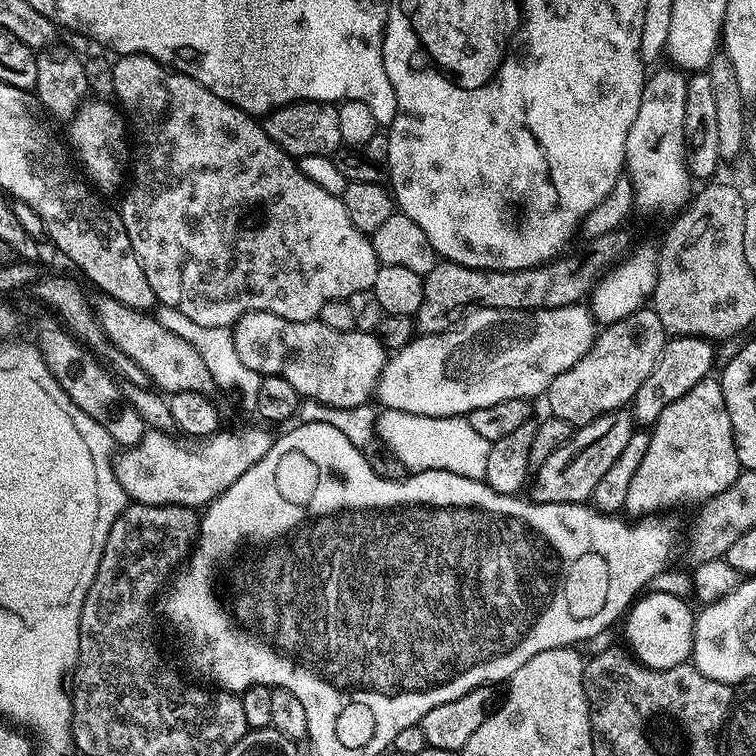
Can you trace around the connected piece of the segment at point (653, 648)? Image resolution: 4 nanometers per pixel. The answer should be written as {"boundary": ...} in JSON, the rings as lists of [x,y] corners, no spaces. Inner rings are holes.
{"boundary":[[[651,592],[641,595],[628,609],[623,621],[624,636],[632,647],[631,655],[644,667],[666,670],[685,663],[691,657],[696,622],[693,609],[688,609],[686,601],[679,600],[672,592]]]}

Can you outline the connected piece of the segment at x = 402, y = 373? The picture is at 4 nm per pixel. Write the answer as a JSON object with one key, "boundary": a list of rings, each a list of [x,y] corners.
{"boundary":[[[583,303],[562,306],[561,308],[539,308],[538,310],[494,310],[493,308],[477,308],[468,313],[456,327],[439,332],[438,334],[420,334],[411,340],[402,350],[391,353],[385,359],[384,369],[380,375],[380,381],[376,384],[375,399],[381,400],[381,405],[390,410],[402,410],[406,414],[418,414],[419,416],[464,416],[473,412],[478,406],[494,406],[494,402],[502,402],[510,398],[531,401],[532,396],[543,397],[547,393],[550,382],[562,374],[562,370],[570,370],[586,350],[595,342],[598,335],[598,324],[591,311]]]}

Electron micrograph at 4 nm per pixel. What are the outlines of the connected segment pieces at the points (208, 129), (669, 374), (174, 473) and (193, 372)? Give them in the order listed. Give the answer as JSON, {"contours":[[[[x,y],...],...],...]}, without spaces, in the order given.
{"contours":[[[[130,54],[129,56],[120,56],[117,64],[112,68],[112,92],[115,103],[118,105],[127,127],[130,129],[130,140],[136,145],[132,148],[132,168],[130,164],[130,176],[132,172],[132,181],[123,189],[124,197],[118,203],[118,211],[122,222],[126,226],[126,234],[130,234],[130,246],[134,246],[134,254],[138,254],[138,266],[142,266],[142,274],[146,274],[146,282],[150,282],[150,290],[154,290],[157,301],[165,308],[173,308],[182,314],[186,314],[186,318],[190,318],[193,322],[198,322],[198,326],[214,326],[215,328],[232,328],[246,314],[251,312],[269,312],[270,314],[278,314],[278,318],[286,318],[290,322],[306,322],[307,320],[315,320],[319,317],[322,306],[328,302],[335,300],[347,301],[350,294],[358,294],[358,290],[372,290],[374,286],[374,278],[378,278],[378,270],[380,263],[374,254],[374,246],[371,239],[362,231],[358,230],[358,226],[354,226],[354,222],[350,222],[350,214],[346,214],[346,206],[343,199],[334,194],[326,194],[326,190],[322,190],[322,186],[314,186],[314,182],[310,182],[310,178],[306,178],[306,174],[302,174],[299,163],[287,152],[283,152],[274,143],[268,135],[264,133],[264,125],[255,116],[248,115],[241,108],[235,108],[230,102],[226,102],[222,98],[218,98],[218,94],[214,94],[206,86],[199,84],[194,78],[190,78],[181,72],[173,72],[167,64],[160,64],[154,58],[143,56],[142,54]]],[[[672,336],[665,339],[664,349],[646,382],[638,386],[638,394],[633,398],[630,405],[630,412],[634,417],[635,423],[640,426],[651,426],[655,424],[656,419],[686,390],[694,390],[698,382],[709,379],[712,368],[712,359],[715,358],[716,352],[713,341],[706,340],[702,336]]],[[[259,427],[236,428],[233,432],[227,432],[227,430],[216,432],[203,441],[204,456],[192,448],[183,448],[174,437],[168,436],[172,434],[167,431],[145,431],[143,438],[133,448],[123,449],[115,457],[116,477],[122,490],[128,495],[129,501],[138,504],[181,504],[184,508],[199,509],[201,506],[211,504],[231,484],[238,482],[238,478],[242,478],[242,474],[246,474],[246,470],[250,470],[250,466],[254,466],[259,460],[266,458],[266,450],[270,450],[274,436],[273,433],[268,433],[271,431],[267,427]]],[[[104,293],[94,294],[90,298],[90,307],[105,338],[113,347],[119,349],[121,355],[134,361],[157,389],[168,394],[174,392],[212,394],[217,391],[215,382],[210,378],[210,370],[206,370],[206,362],[199,357],[198,350],[195,350],[190,342],[183,341],[178,334],[167,330],[156,320],[155,315],[136,311],[133,307],[126,306],[125,303],[118,302],[117,299],[110,298]]]]}

